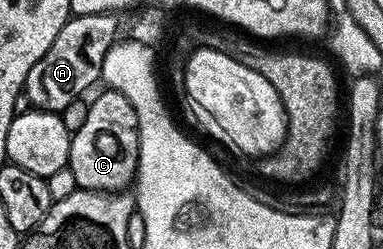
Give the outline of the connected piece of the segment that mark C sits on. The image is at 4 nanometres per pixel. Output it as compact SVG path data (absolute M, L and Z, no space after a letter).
M101 90L94 100L88 101L89 109L87 118L83 118L83 126L72 133L71 154L69 155L68 175L73 175L73 180L78 189L86 192L115 192L128 189L134 183L137 175L137 155L139 154L139 134L137 133L137 119L135 110L123 94L112 90Z

